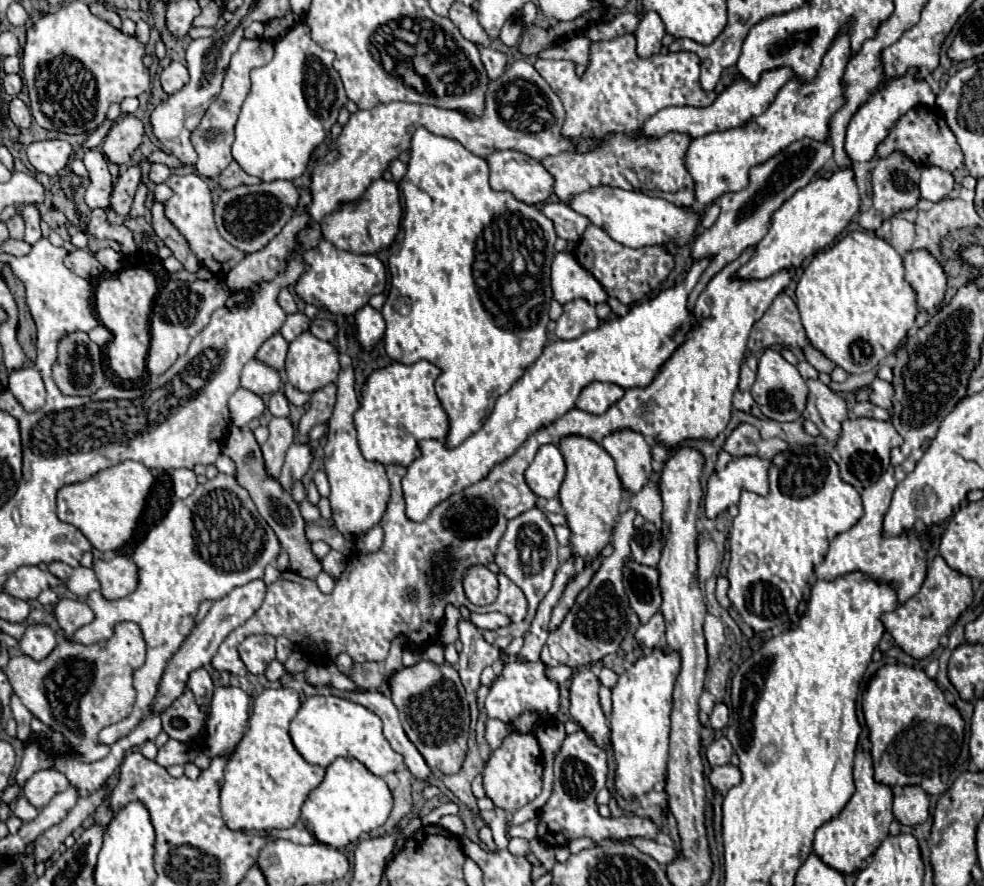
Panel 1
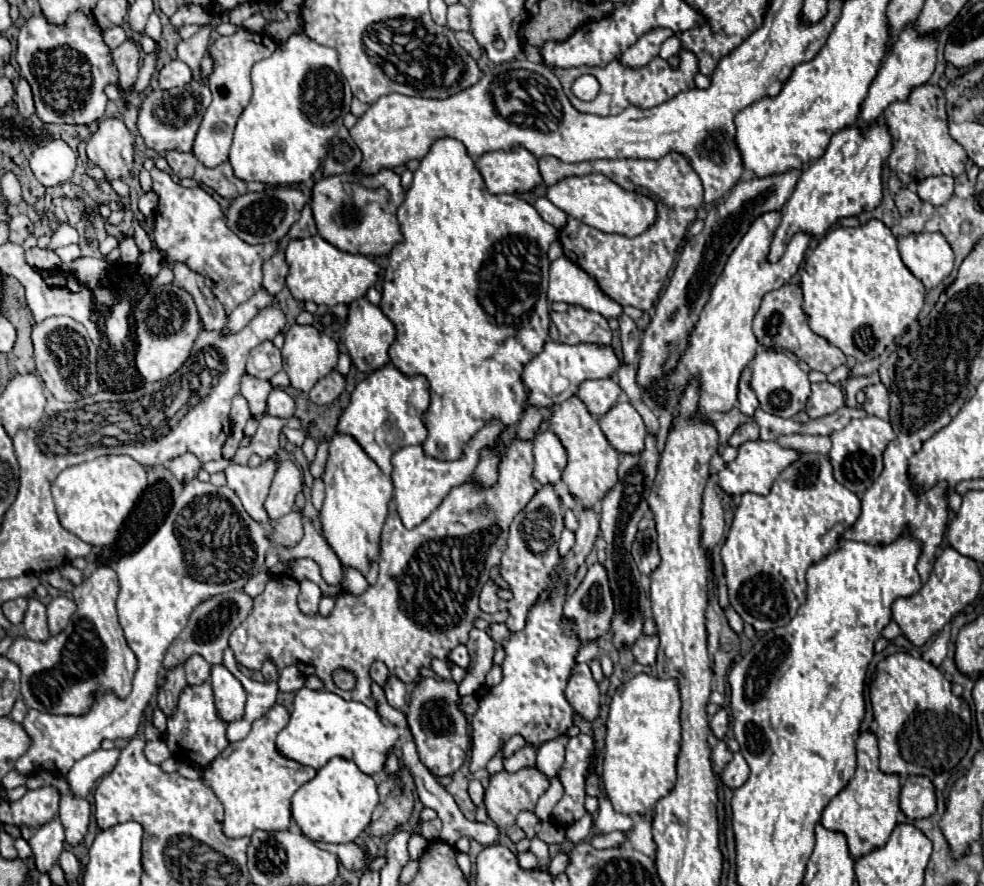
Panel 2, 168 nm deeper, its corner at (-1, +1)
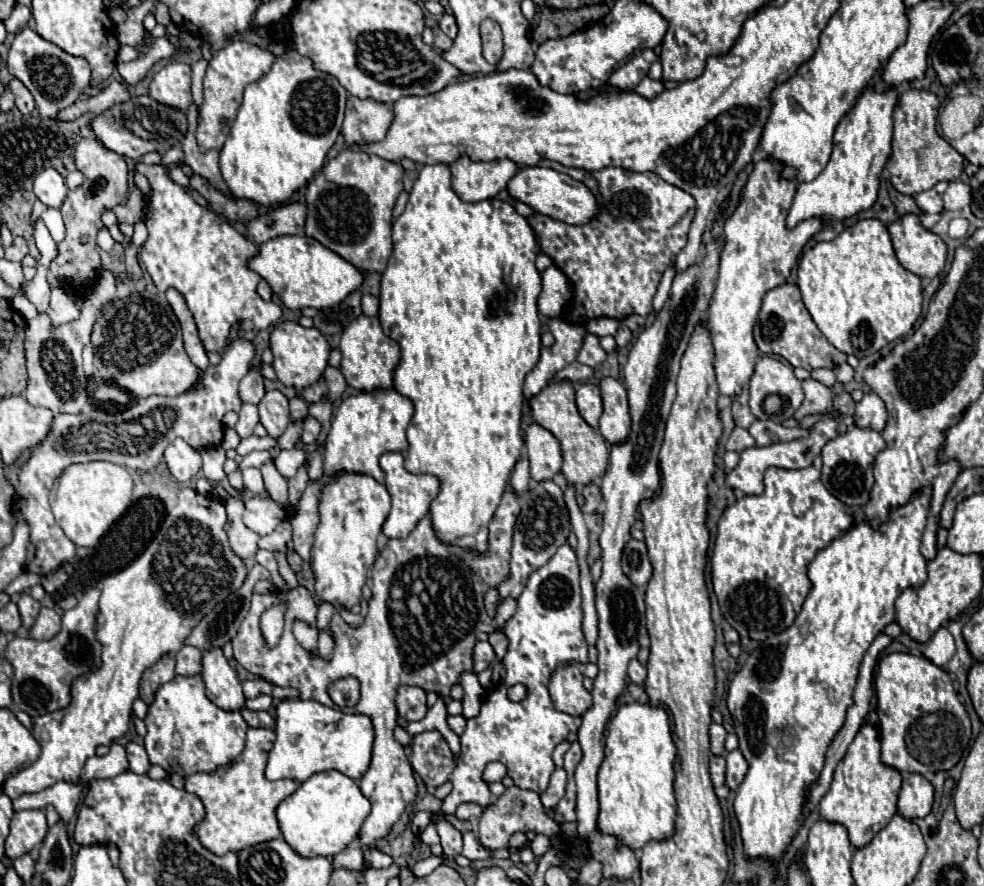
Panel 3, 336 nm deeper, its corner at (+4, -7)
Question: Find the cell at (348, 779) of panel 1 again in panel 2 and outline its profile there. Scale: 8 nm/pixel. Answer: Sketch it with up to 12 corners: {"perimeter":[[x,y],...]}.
{"perimeter":[[334,757],[292,797],[312,841],[352,843],[380,803],[374,779]]}

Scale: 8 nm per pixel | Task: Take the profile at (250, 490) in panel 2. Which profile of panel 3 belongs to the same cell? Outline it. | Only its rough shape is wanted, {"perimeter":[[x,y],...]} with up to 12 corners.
{"perimeter":[[243,499],[225,503],[231,551],[249,561],[257,551],[257,533],[241,521]]}

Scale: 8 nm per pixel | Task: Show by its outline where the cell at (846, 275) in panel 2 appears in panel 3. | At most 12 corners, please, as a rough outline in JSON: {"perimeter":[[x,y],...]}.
{"perimeter":[[879,219],[797,269],[827,341],[857,359],[907,335],[921,279]]}

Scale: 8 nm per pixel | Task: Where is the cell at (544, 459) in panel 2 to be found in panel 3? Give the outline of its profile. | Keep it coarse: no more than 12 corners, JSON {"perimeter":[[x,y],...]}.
{"perimeter":[[539,423],[523,431],[531,477],[561,469],[559,441]]}

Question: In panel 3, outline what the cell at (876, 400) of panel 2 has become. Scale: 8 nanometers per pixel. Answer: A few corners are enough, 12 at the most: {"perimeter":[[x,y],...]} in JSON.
{"perimeter":[[875,393],[857,403],[855,425],[883,431],[885,403]]}

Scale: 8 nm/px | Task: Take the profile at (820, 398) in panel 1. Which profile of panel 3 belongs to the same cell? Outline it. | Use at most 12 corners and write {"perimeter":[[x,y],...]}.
{"perimeter":[[815,379],[803,381],[805,399],[797,419],[831,409],[833,391]]}

